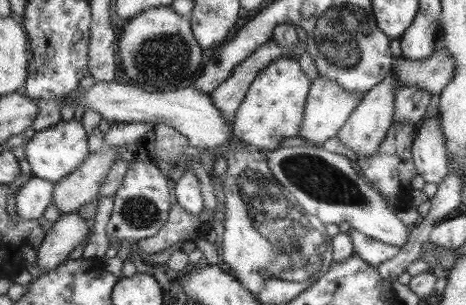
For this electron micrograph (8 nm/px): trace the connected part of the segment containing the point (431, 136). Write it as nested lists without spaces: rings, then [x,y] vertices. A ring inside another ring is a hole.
[[[438,114],[428,117],[417,133],[413,144],[415,165],[426,183],[440,186],[448,177],[450,157],[446,147],[446,135],[442,131],[442,119]]]

